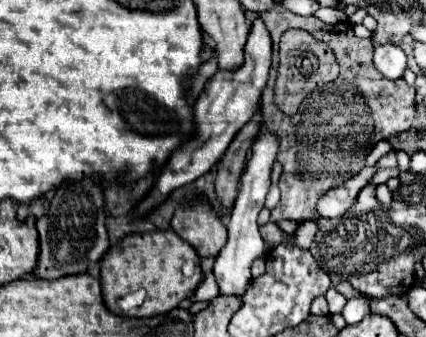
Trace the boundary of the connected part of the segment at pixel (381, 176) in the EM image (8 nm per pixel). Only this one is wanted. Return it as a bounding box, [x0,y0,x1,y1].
[371,167,400,185]

